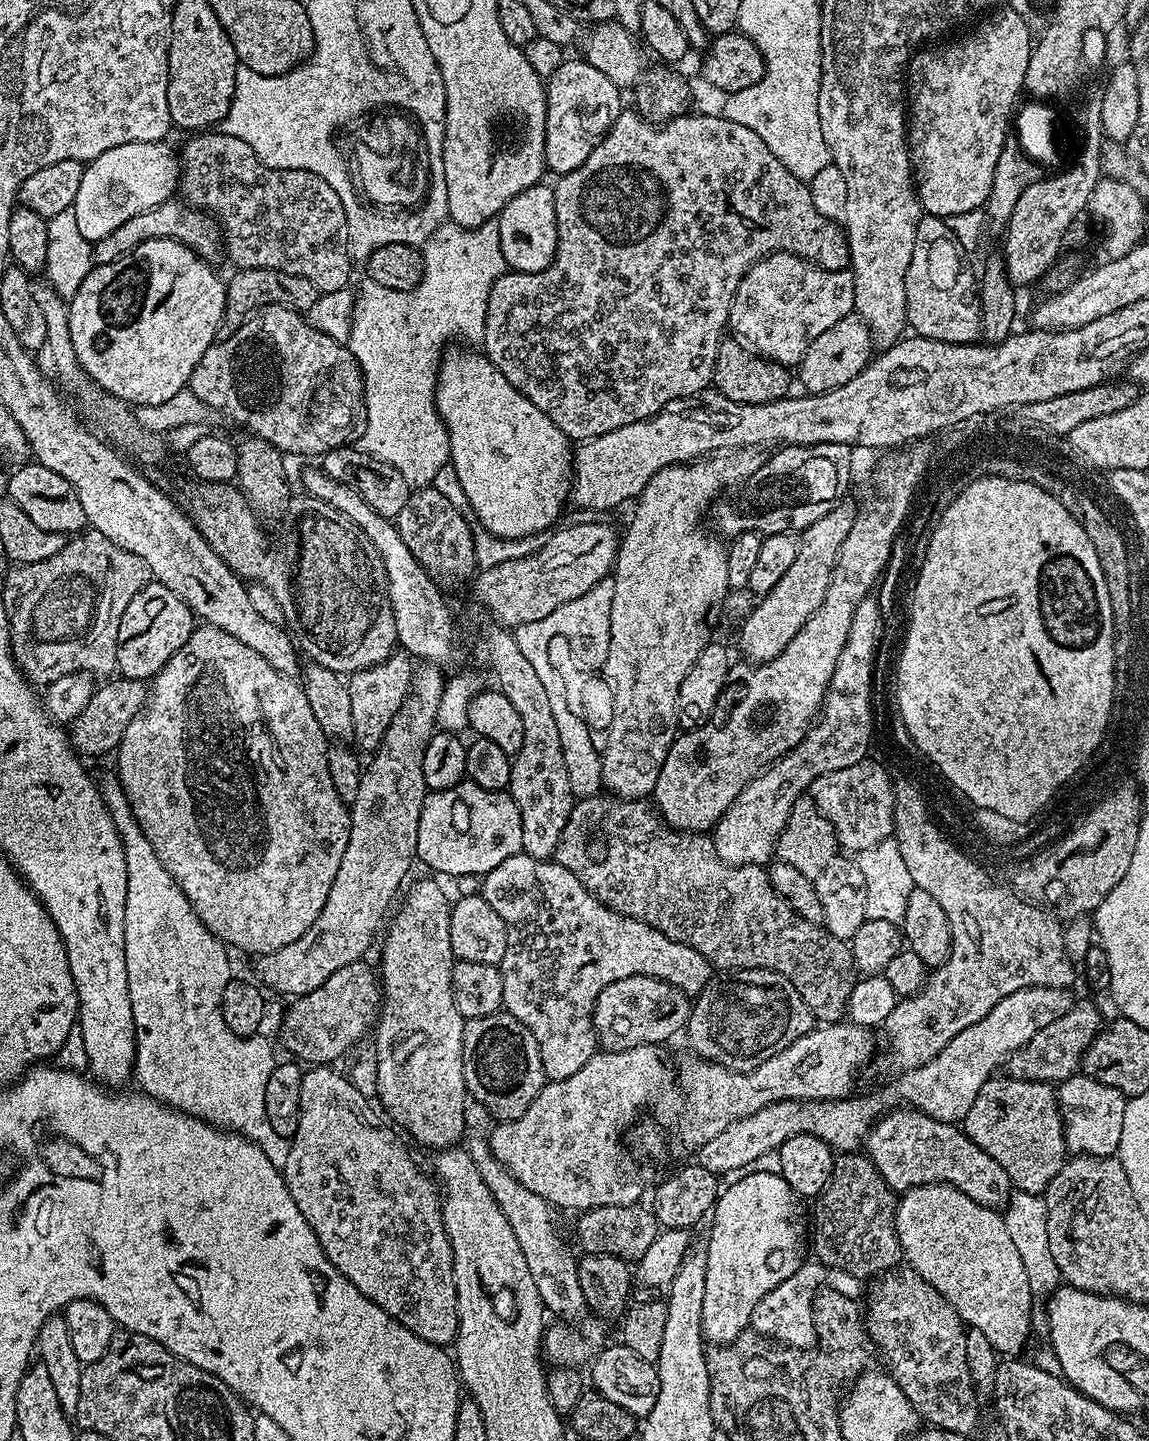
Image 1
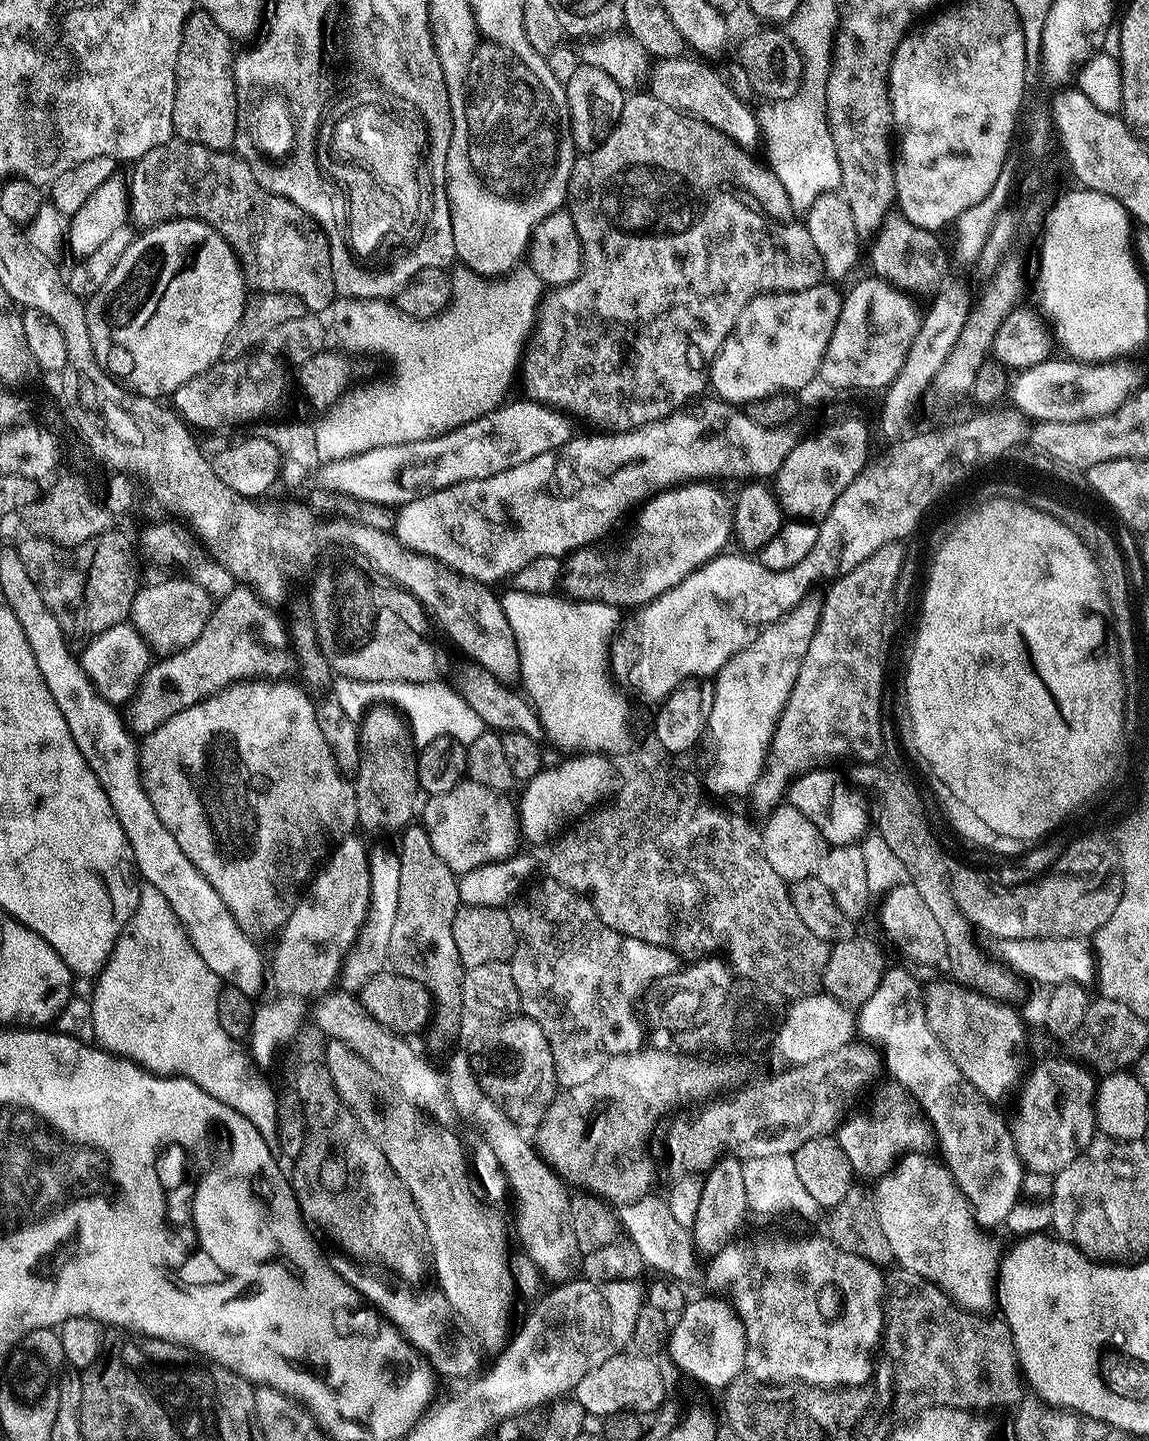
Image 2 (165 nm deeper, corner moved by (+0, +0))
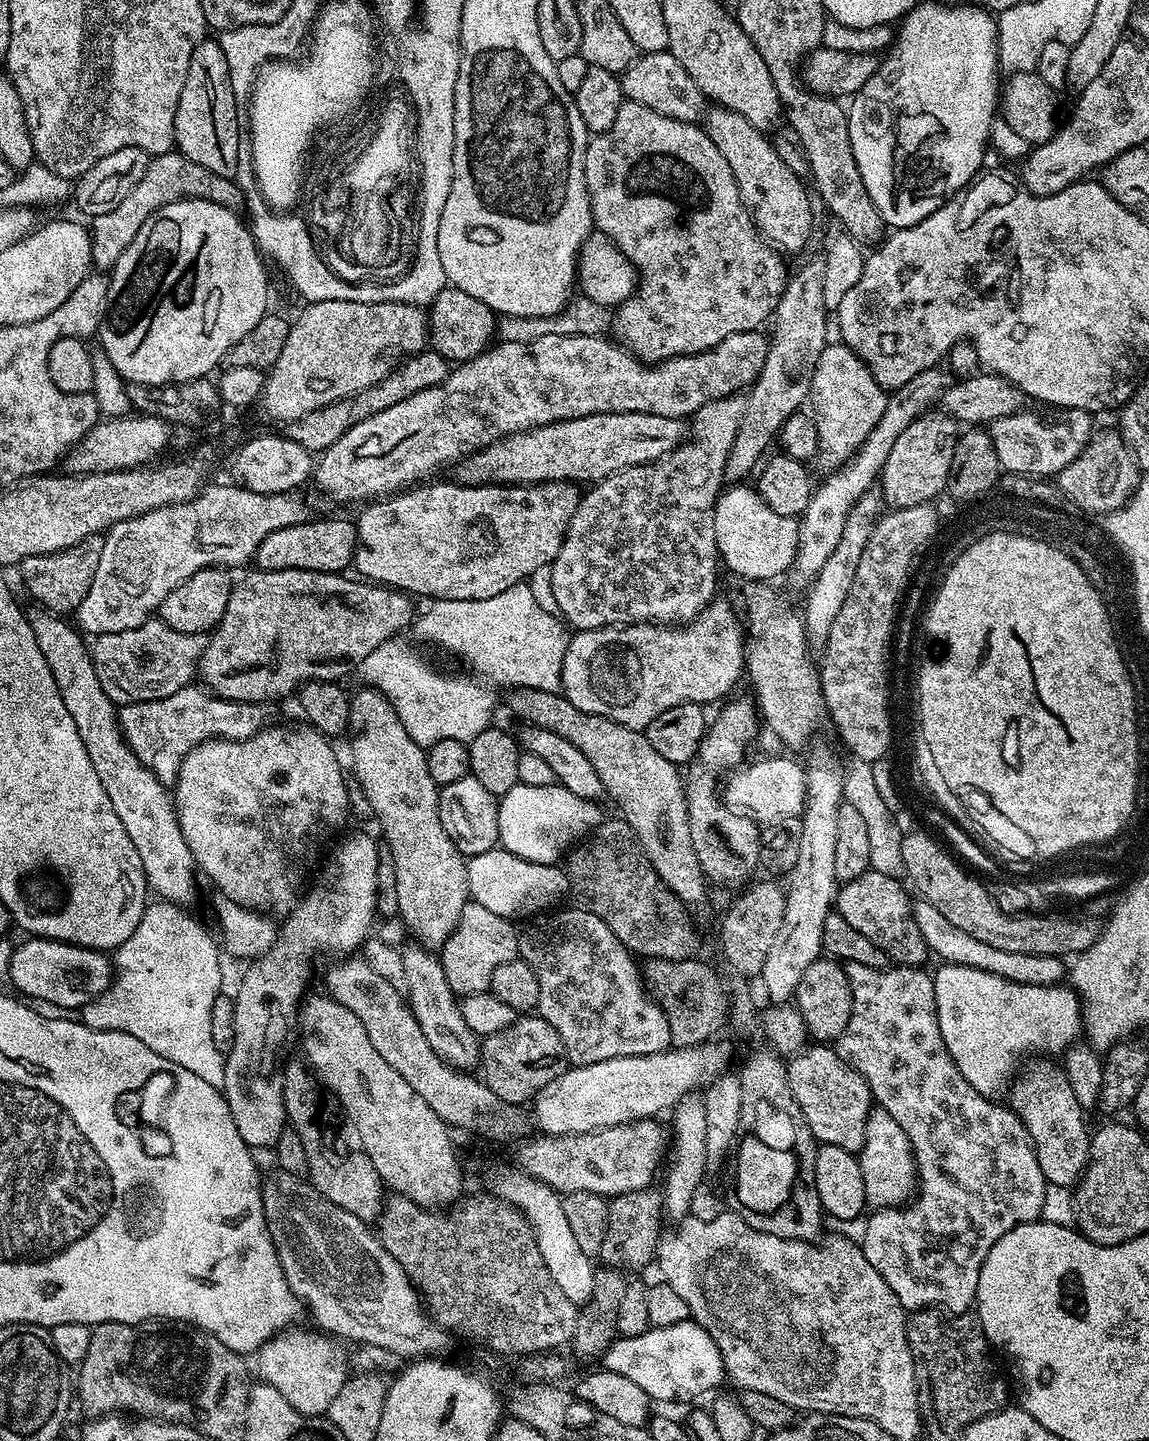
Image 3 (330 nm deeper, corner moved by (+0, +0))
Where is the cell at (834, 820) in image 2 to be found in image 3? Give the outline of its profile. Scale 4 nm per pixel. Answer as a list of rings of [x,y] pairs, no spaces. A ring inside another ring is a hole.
[[[772,756],[769,760],[756,760],[752,765],[741,766],[727,777],[722,788],[722,796],[733,809],[741,813],[750,814],[757,825],[767,826],[777,824],[786,818],[797,818],[804,811],[804,803],[808,795],[806,794],[806,771],[805,765],[796,760],[791,760],[788,756]]]

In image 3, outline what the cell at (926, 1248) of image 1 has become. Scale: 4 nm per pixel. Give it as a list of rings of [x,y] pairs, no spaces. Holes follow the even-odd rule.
[[[873,1107],[868,1114],[864,1144],[858,1153],[862,1170],[862,1186],[866,1186],[865,1205],[869,1209],[898,1208],[907,1205],[913,1199],[918,1188],[916,1179],[916,1159],[906,1138],[906,1130],[886,1114],[882,1107]]]

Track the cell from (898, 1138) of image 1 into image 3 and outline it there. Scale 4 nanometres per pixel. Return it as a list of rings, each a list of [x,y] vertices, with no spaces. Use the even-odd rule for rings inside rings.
[[[816,1042],[811,1046],[795,1053],[787,1061],[790,1090],[817,1142],[830,1146],[842,1146],[842,1150],[853,1154],[859,1153],[864,1144],[868,1114],[874,1107],[870,1086],[866,1082],[866,1078],[862,1078],[862,1074],[858,1074],[858,1070],[854,1070],[848,1061],[840,1057],[840,1053],[836,1051],[835,1047],[824,1042]]]

